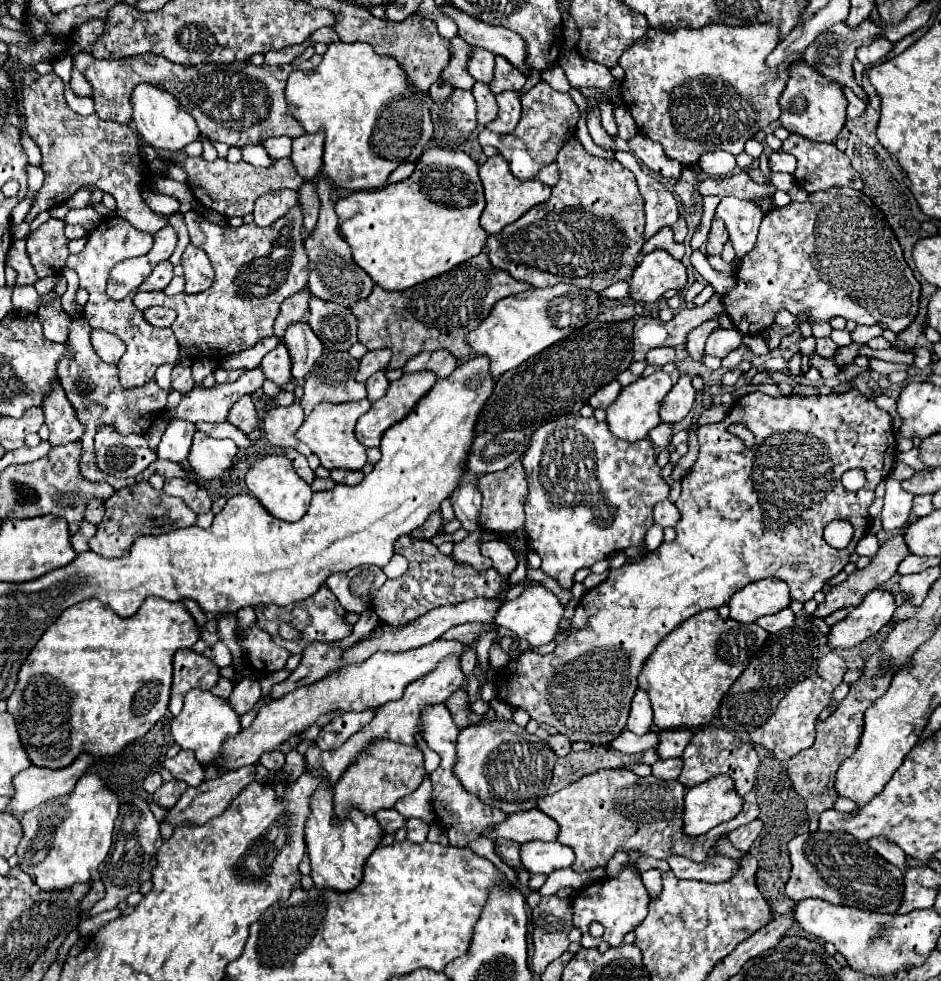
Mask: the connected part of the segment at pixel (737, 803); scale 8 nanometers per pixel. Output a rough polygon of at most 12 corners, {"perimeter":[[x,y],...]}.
{"perimeter":[[730,777],[684,795],[682,831],[698,837],[742,809]]}

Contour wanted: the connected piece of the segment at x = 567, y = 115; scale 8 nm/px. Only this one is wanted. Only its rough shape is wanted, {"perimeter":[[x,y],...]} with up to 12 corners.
{"perimeter":[[540,81],[522,95],[510,135],[482,129],[518,179],[530,181],[576,133],[568,93]]}

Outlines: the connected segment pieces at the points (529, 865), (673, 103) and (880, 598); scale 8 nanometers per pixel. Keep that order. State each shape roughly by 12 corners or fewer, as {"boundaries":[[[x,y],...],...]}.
{"boundaries":[[[558,841],[520,845],[528,873],[570,867],[574,851]],[[776,23],[648,29],[618,61],[686,167],[778,119]],[[886,589],[870,591],[828,635],[850,649],[890,623],[896,609]]]}

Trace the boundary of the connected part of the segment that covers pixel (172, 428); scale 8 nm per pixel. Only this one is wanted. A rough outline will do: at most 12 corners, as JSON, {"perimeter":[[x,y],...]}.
{"perimeter":[[170,421],[156,449],[160,459],[184,463],[196,427]]}

